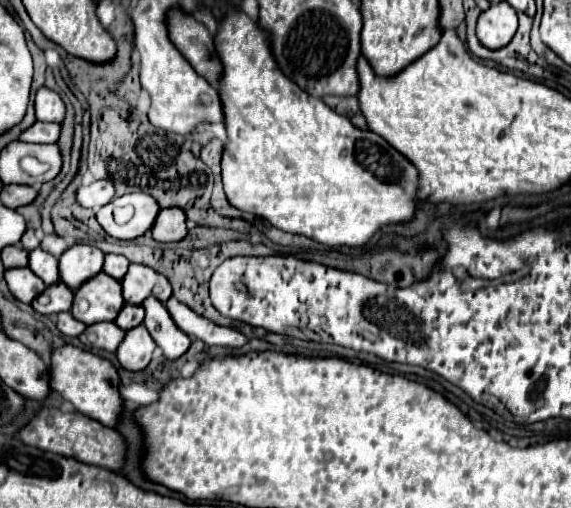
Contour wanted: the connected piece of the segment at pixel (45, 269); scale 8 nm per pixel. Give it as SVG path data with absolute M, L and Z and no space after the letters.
M36 248L36 250L30 252L28 266L44 280L46 286L50 286L56 280L60 280L58 278L58 260L52 254L48 254L48 252L40 250L40 248Z

